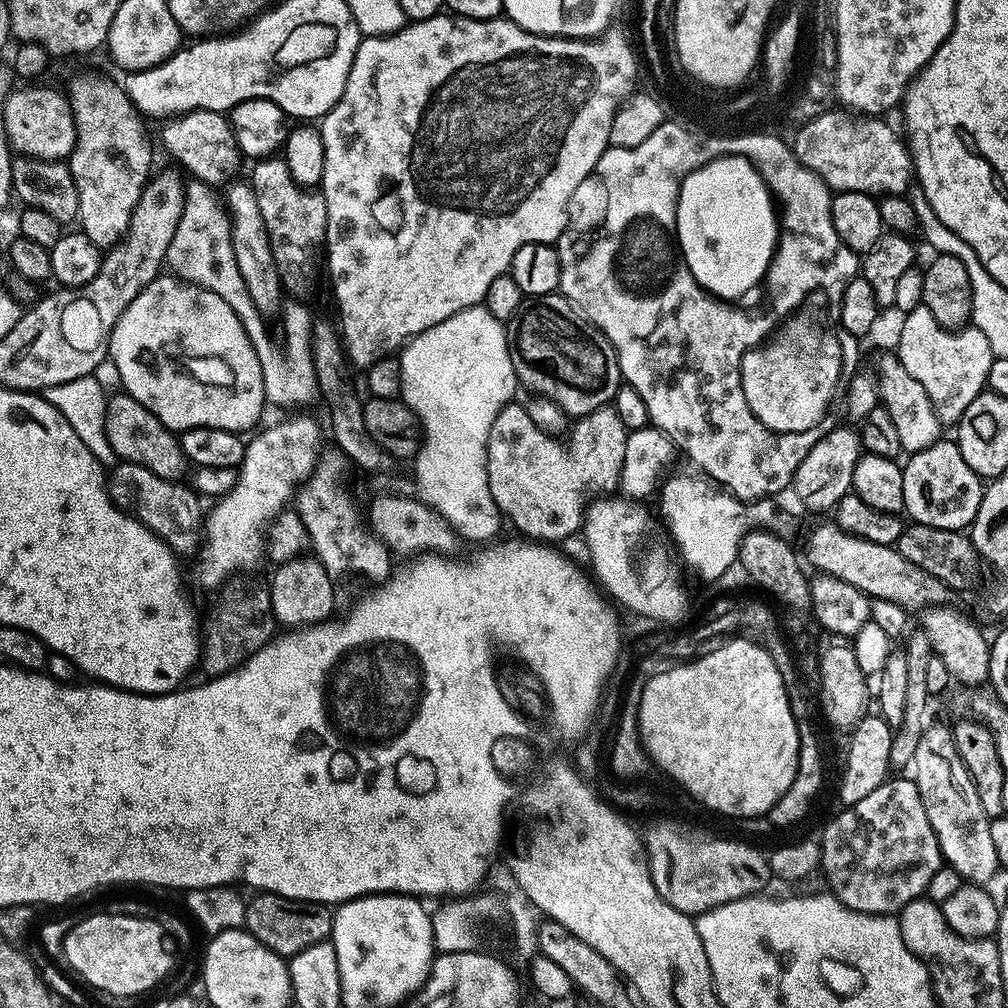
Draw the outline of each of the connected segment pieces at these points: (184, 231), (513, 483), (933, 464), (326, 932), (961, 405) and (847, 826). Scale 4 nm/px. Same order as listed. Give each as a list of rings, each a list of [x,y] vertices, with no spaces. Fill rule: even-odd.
[[[195,178],[189,179],[185,185],[183,214],[179,218],[167,248],[165,265],[177,279],[187,281],[208,289],[220,298],[234,311],[246,335],[252,332],[249,340],[258,344],[264,336],[263,315],[254,306],[246,282],[239,273],[238,264],[234,259],[231,220],[227,211],[216,202],[213,189]]]
[[[507,404],[491,424],[487,458],[491,497],[494,498],[501,515],[526,535],[523,537],[536,542],[558,544],[558,541],[581,529],[589,496],[603,493],[600,491],[608,489],[611,484],[613,487],[619,481],[628,430],[621,422],[615,407],[605,406],[581,417],[564,441],[534,427],[525,410],[518,404]]]
[[[941,438],[926,450],[911,453],[907,459],[902,464],[902,498],[907,519],[921,528],[951,532],[967,529],[978,514],[985,485],[981,477],[966,466],[966,458],[962,458],[955,439]]]
[[[256,894],[253,896],[256,897],[247,901],[243,927],[252,933],[252,937],[259,944],[265,944],[276,956],[291,958],[297,956],[302,950],[306,950],[315,944],[323,944],[329,939],[332,931],[332,912],[327,907],[298,900],[288,900],[285,896],[271,894]]]
[[[923,302],[914,310],[907,312],[901,320],[904,321],[900,324],[900,337],[897,338],[896,349],[894,349],[896,359],[904,367],[906,374],[910,374],[910,378],[914,378],[922,386],[922,390],[926,390],[932,409],[936,411],[941,425],[955,425],[962,418],[966,406],[970,406],[970,402],[974,402],[974,398],[981,396],[985,389],[994,359],[990,342],[986,342],[986,334],[982,334],[982,330],[974,326],[955,330],[943,328],[934,318],[934,314],[926,310]]]
[[[889,778],[884,781],[882,786],[878,786],[878,790],[870,790],[870,794],[866,794],[866,798],[862,798],[862,802],[845,807],[840,811],[844,812],[838,813],[825,826],[824,837],[819,837],[818,840],[820,845],[820,862],[818,868],[821,873],[824,871],[824,876],[828,879],[829,886],[832,887],[829,888],[831,895],[835,896],[851,912],[863,912],[865,916],[896,914],[912,900],[921,899],[928,891],[930,878],[934,878],[934,874],[942,866],[942,857],[940,854],[940,843],[930,826],[930,818],[926,818],[926,806],[922,806],[922,798],[918,794],[918,786],[914,786],[914,782],[910,778],[904,778],[904,780]]]

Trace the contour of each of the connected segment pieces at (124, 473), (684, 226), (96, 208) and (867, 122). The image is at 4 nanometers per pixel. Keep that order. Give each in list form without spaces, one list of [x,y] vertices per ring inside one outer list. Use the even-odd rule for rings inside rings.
[[[120,462],[117,465],[112,477],[109,475],[106,480],[112,503],[121,512],[139,520],[145,528],[159,536],[173,553],[188,552],[192,547],[193,551],[197,547],[198,531],[202,526],[201,501],[193,491],[186,486],[183,488],[183,483],[158,478],[153,472],[137,464]]]
[[[720,160],[720,163],[698,168],[682,182],[677,195],[675,247],[684,245],[688,263],[701,283],[724,296],[743,292],[749,279],[764,270],[772,253],[772,224],[760,224],[760,240],[756,240],[756,224],[752,224],[752,236],[748,236],[748,216],[756,220],[756,204],[752,204],[752,212],[748,212],[748,200],[768,200],[768,196],[764,196],[756,172],[752,172],[752,168],[740,172],[740,168],[748,168],[748,164],[744,164],[744,160]],[[688,192],[712,192],[712,196],[700,200],[700,204],[696,204],[696,200],[688,204]],[[712,228],[716,228],[716,236],[709,235]]]
[[[84,76],[73,82],[70,99],[76,123],[76,145],[66,163],[74,178],[74,186],[78,186],[78,228],[97,248],[108,250],[121,243],[128,234],[132,211],[138,206],[138,198],[153,171],[152,148],[144,133],[145,121],[141,113],[137,112],[119,83],[98,76]]]
[[[827,110],[800,124],[796,128],[796,141],[790,144],[797,161],[809,173],[818,174],[821,181],[836,192],[904,196],[913,187],[914,169],[912,153],[901,133],[899,136],[884,118],[851,118],[843,115]]]

